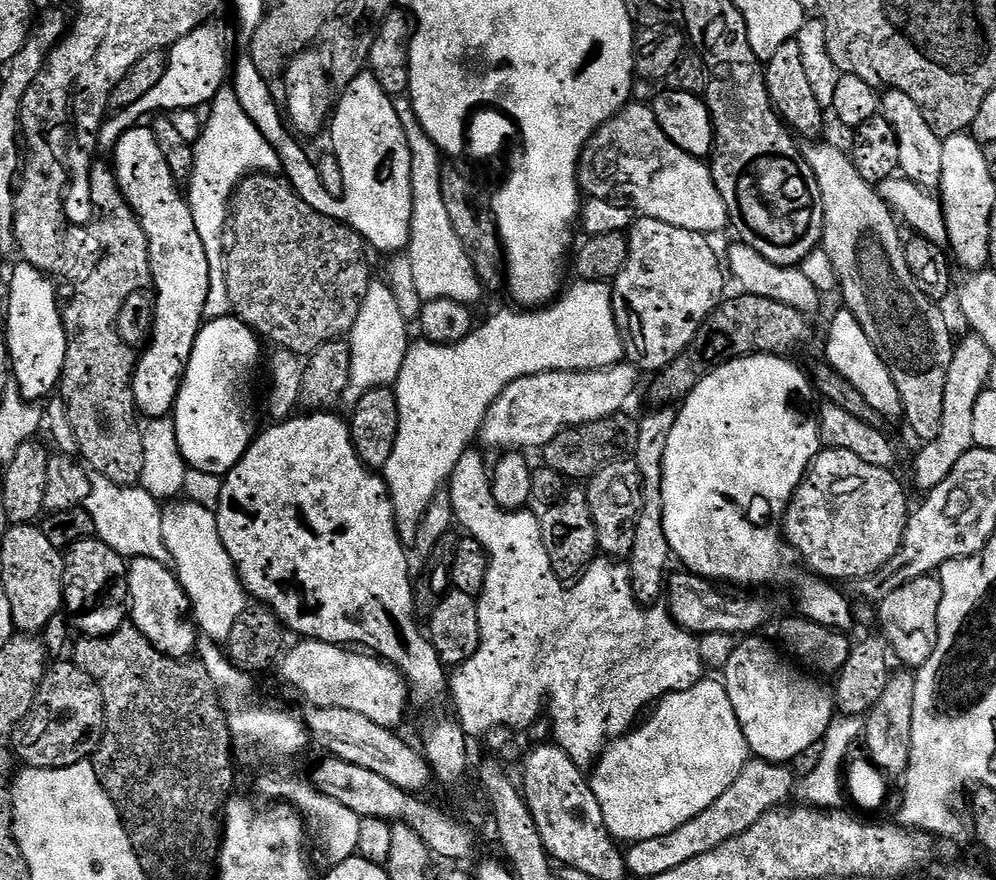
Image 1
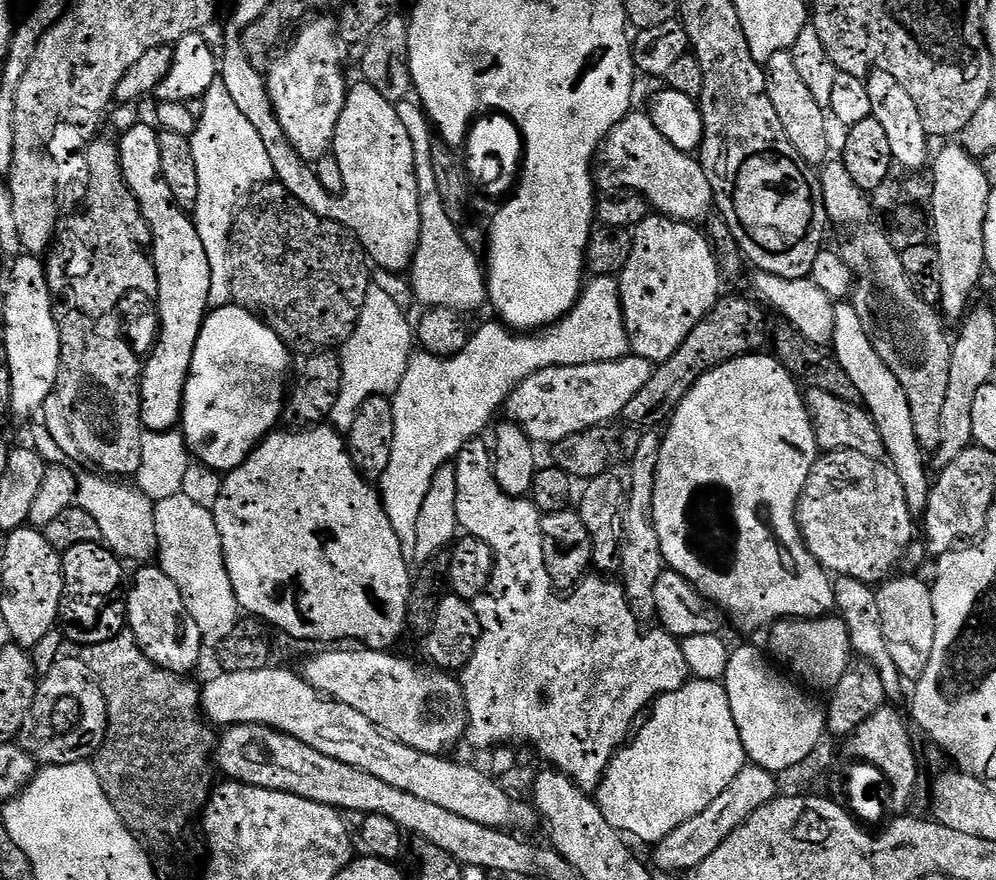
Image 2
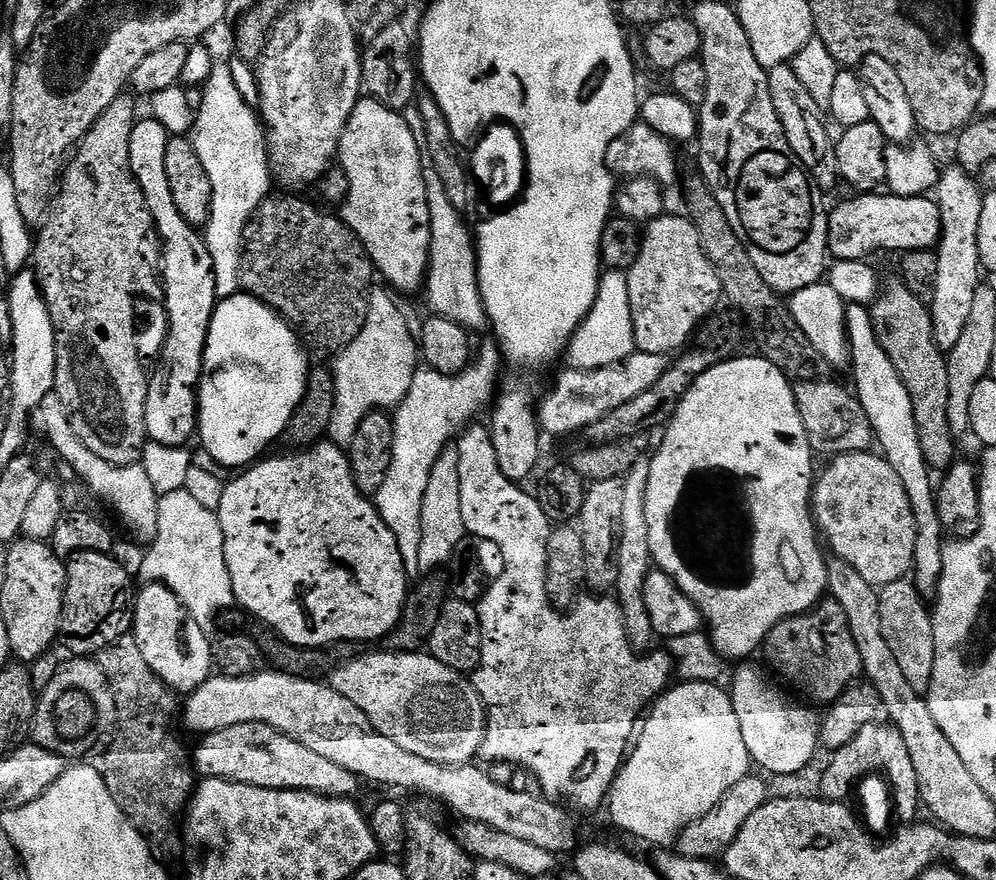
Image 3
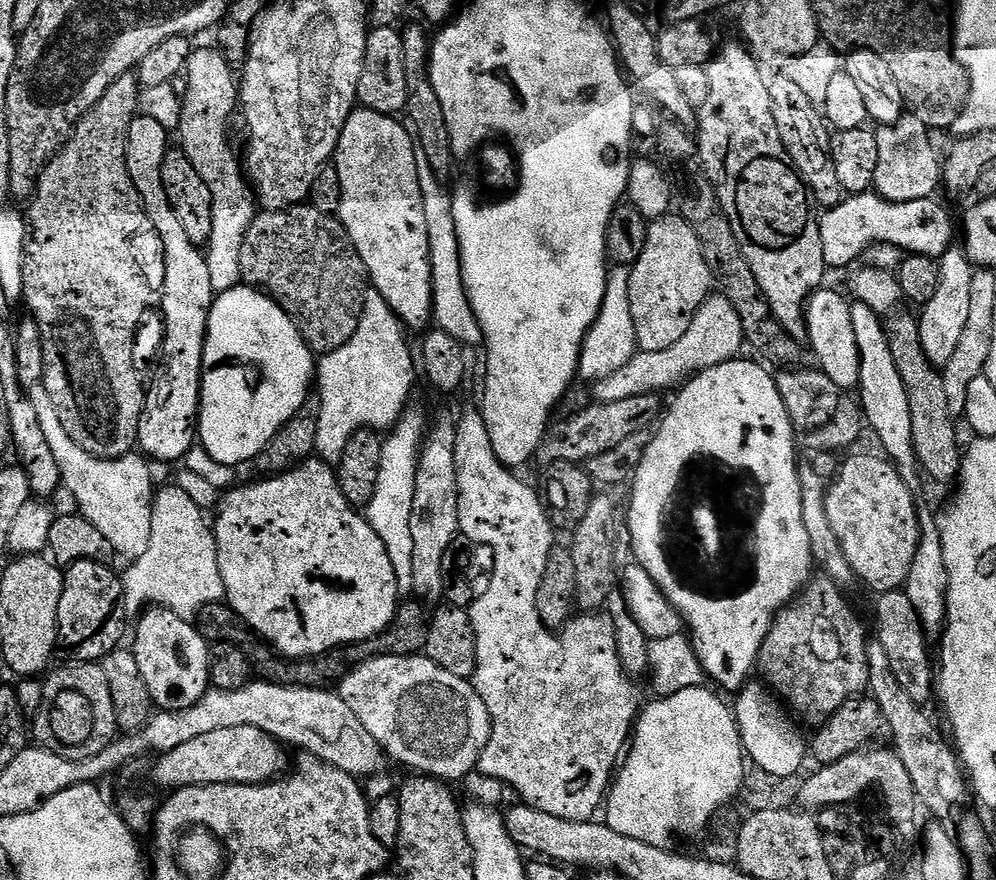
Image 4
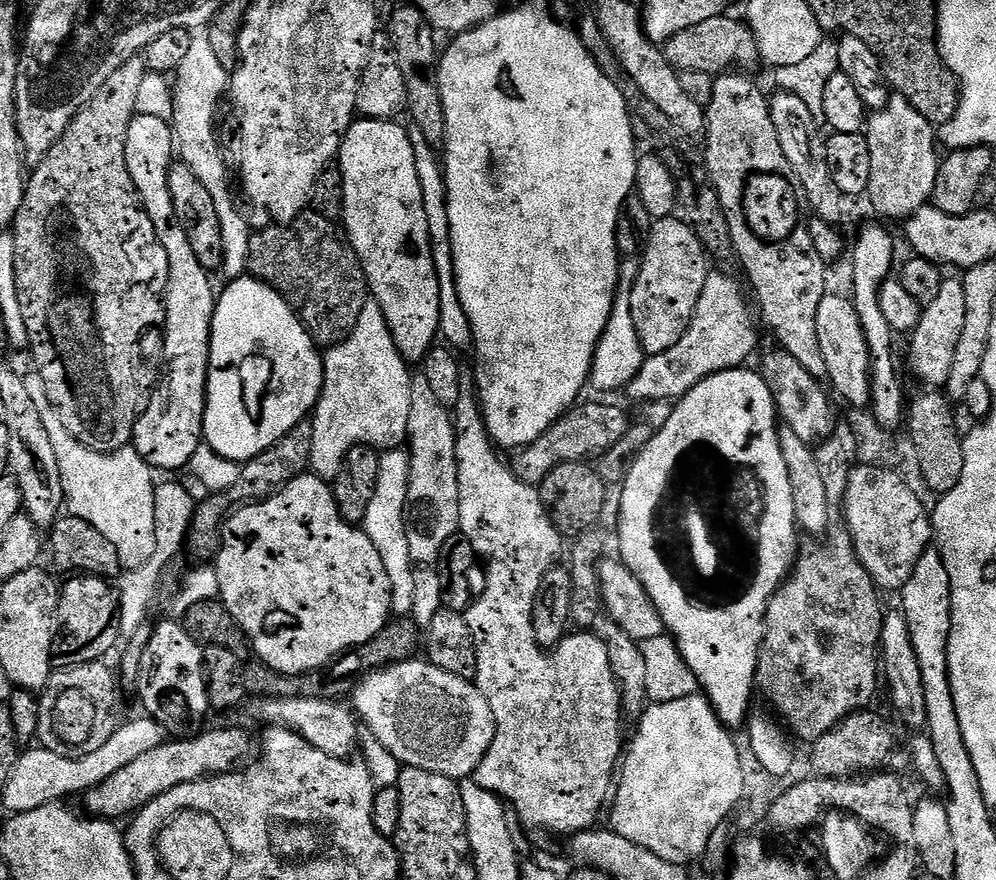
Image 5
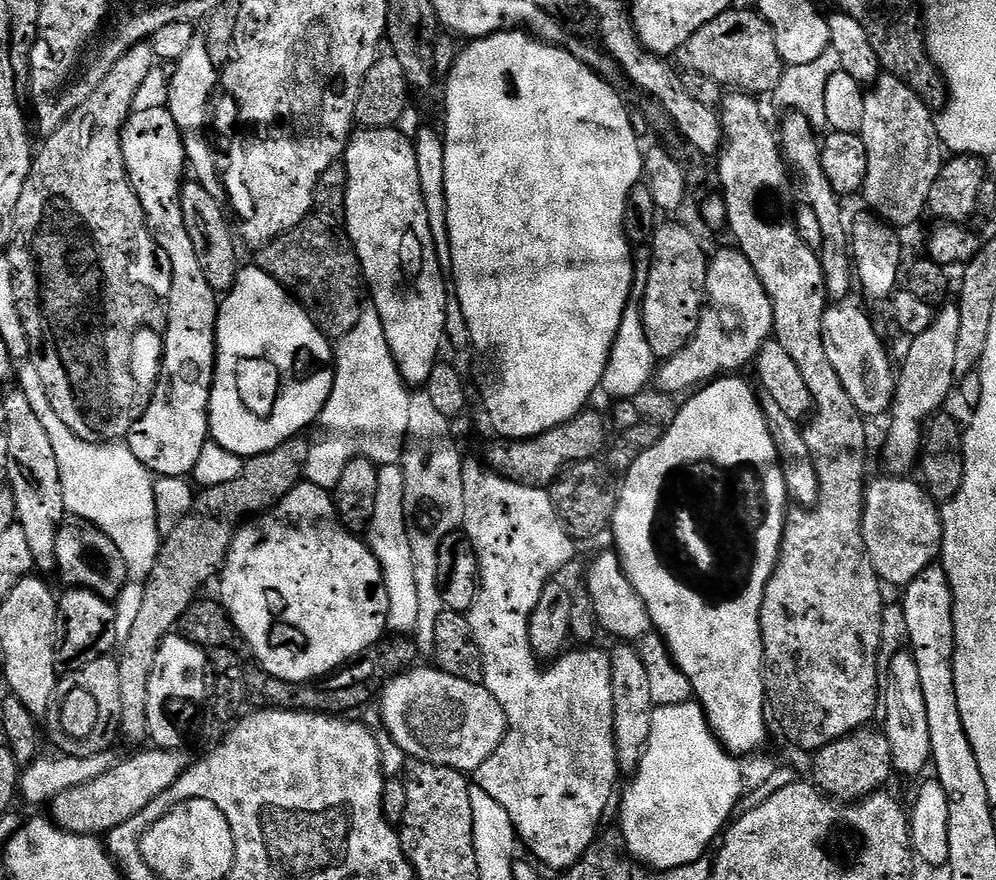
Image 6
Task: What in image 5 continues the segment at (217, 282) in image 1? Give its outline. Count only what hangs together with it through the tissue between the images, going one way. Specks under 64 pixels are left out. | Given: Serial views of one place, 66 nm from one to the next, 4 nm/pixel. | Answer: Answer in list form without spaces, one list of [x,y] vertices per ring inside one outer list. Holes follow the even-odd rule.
[[[197,35],[190,42],[190,54],[186,54],[186,62],[182,62],[182,66],[174,73],[174,114],[170,123],[174,148],[179,159],[194,172],[195,177],[206,186],[207,192],[214,198],[225,251],[222,272],[228,275],[228,278],[235,278],[248,272],[248,255],[254,232],[253,229],[248,229],[247,218],[236,209],[232,184],[228,181],[228,168],[224,165],[224,156],[220,153],[219,142],[216,141],[216,107],[229,88],[229,69],[224,68],[218,58],[214,58],[214,50],[207,35]]]

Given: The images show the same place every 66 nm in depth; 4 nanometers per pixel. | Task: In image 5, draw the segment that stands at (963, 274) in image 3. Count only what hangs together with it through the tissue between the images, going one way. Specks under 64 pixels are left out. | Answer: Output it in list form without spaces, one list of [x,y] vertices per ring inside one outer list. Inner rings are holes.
[[[946,278],[938,298],[923,305],[918,326],[910,334],[912,353],[908,360],[912,363],[912,372],[929,389],[936,390],[947,385],[950,369],[954,366],[954,350],[958,350],[958,338],[962,335],[962,325],[966,322],[966,290],[963,279]]]

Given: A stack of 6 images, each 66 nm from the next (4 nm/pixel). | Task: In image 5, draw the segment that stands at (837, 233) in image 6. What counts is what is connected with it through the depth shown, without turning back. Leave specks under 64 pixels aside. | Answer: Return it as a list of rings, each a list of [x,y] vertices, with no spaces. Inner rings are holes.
[[[783,90],[771,97],[772,121],[774,130],[778,130],[778,142],[782,142],[782,154],[786,154],[786,162],[794,166],[794,174],[804,187],[804,199],[812,216],[822,218],[822,222],[836,226],[844,216],[846,198],[838,190],[834,178],[830,178],[830,166],[826,162],[826,136],[820,133],[821,121],[812,113],[810,106],[798,98],[798,94],[790,94]]]

